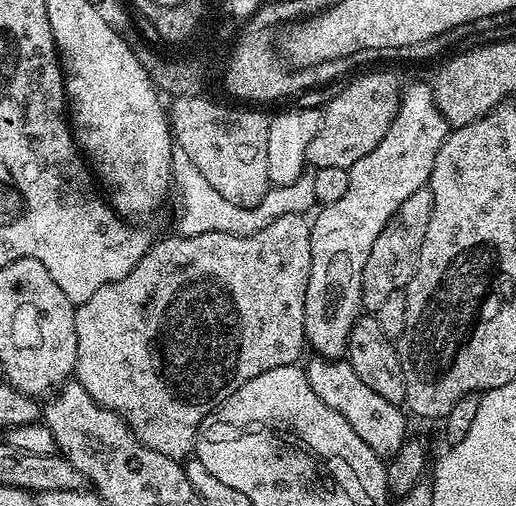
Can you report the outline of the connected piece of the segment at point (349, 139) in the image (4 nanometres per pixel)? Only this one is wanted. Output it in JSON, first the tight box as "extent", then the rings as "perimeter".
{"extent":[308,72,402,169],"perimeter":[[[368,72],[357,80],[352,80],[328,105],[323,105],[318,134],[310,142],[308,164],[313,169],[326,166],[352,168],[358,158],[366,158],[390,130],[396,111],[400,109],[402,83],[392,72]]]}

